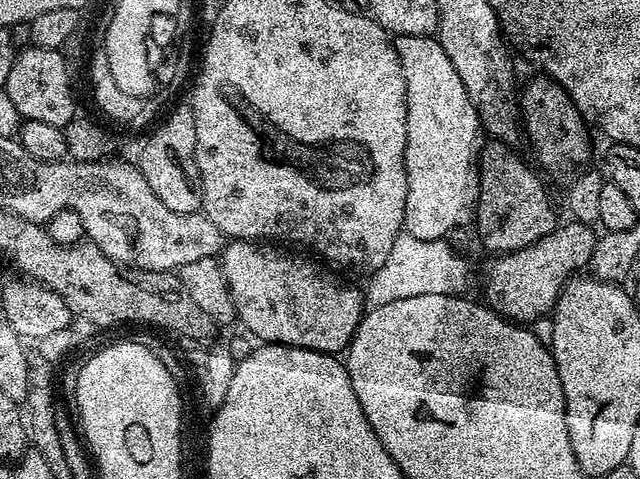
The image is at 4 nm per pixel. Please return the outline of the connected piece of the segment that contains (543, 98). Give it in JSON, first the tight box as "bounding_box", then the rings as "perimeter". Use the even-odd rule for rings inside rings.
{"bounding_box":[519,74,590,176],"perimeter":[[[541,74],[538,77],[538,80],[531,81],[526,88],[524,85],[519,96],[524,139],[527,144],[529,140],[530,146],[533,147],[534,158],[551,175],[557,176],[560,172],[569,171],[572,173],[580,169],[584,165],[581,163],[589,156],[588,130],[590,129],[568,92],[562,90],[548,76]]]}

